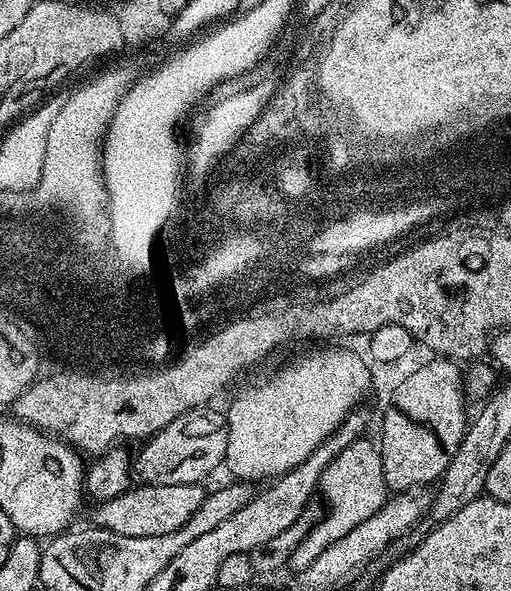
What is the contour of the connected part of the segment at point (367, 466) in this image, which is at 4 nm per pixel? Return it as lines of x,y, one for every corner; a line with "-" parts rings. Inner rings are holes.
362,437
351,445
344,447
321,475
319,484
320,492
323,494
327,504
327,514
321,519
317,526
306,535
305,539
295,547
289,559
287,559
286,570
293,571
295,575
300,575
311,567
311,562
315,561
323,553
323,549
338,537
345,536
367,521
385,504
389,497
389,490
383,475
381,452
376,444

